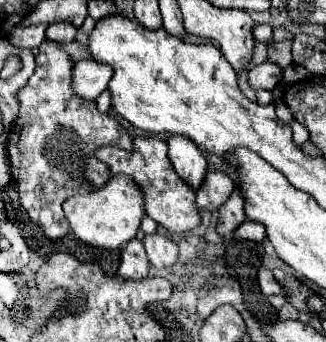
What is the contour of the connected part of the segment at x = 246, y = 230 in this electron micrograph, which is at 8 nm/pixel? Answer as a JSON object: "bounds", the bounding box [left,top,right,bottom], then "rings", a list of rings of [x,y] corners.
{"bounds":[233,220,267,242],"rings":[[[245,220],[233,234],[237,240],[253,240],[253,242],[263,242],[267,232],[265,232],[265,226],[259,224],[259,222],[251,222],[251,220]]]}

